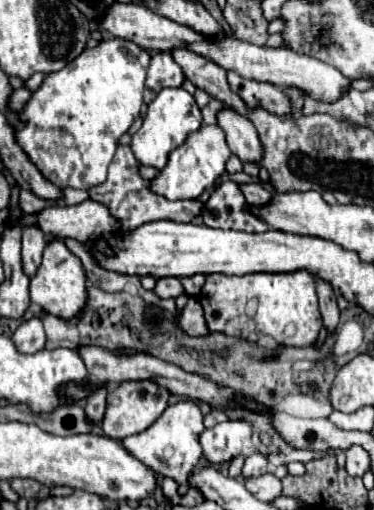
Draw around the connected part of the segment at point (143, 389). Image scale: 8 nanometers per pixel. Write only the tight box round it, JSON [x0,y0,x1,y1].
[101,381,169,439]

